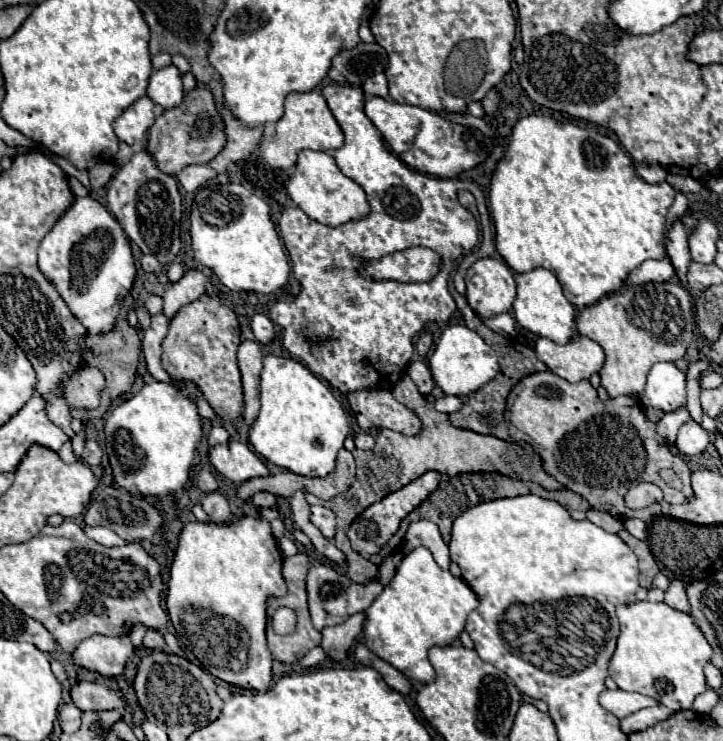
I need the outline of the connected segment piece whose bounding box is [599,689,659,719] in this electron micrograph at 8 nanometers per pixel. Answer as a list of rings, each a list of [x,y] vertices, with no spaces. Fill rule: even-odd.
[[[605,689],[599,695],[599,703],[601,703],[603,709],[607,709],[609,713],[613,713],[619,719],[623,719],[623,717],[627,717],[627,715],[639,711],[639,709],[659,705],[655,699],[649,699],[641,693],[627,693],[627,691],[621,691],[621,689],[615,689],[615,691]]]

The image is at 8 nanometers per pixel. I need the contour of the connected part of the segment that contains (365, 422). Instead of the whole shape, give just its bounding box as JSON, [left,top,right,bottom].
[347,389,421,436]

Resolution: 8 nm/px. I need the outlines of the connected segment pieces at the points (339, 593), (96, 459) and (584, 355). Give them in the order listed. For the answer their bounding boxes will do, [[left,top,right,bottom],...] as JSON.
[[307,565,373,629],[81,441,103,467],[535,335,605,383]]

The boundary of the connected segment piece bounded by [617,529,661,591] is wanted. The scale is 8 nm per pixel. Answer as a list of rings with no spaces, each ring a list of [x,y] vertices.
[[[621,529],[617,535],[619,535],[619,537],[627,543],[627,547],[637,555],[637,559],[639,559],[639,571],[641,571],[641,587],[645,587],[645,589],[649,591],[649,589],[653,587],[655,575],[661,571],[659,565],[657,565],[657,561],[655,561],[655,557],[651,555],[647,543],[645,543],[645,541],[639,541],[639,539],[633,537],[629,531]]]

